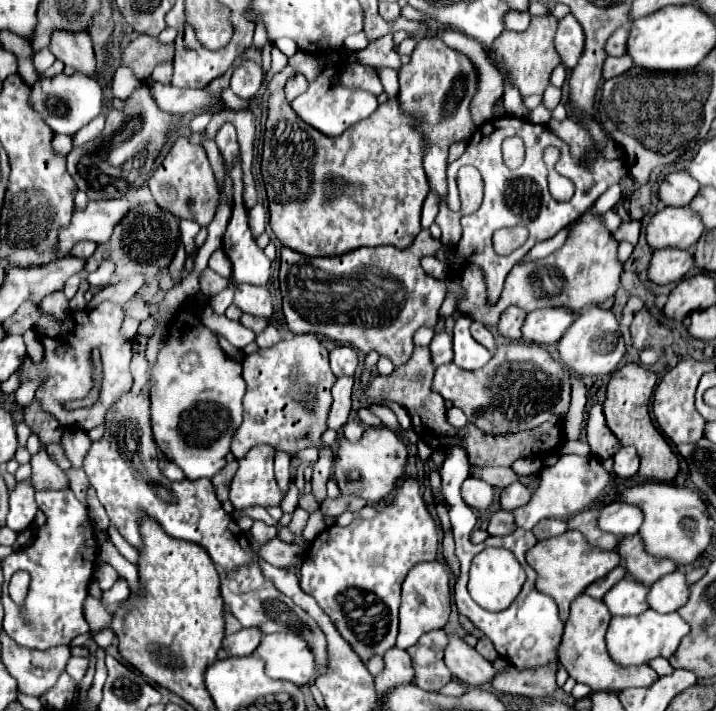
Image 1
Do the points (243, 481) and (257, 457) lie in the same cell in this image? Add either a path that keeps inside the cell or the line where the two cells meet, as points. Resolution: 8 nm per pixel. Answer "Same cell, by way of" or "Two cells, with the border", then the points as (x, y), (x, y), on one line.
Same cell, by way of (252, 469)

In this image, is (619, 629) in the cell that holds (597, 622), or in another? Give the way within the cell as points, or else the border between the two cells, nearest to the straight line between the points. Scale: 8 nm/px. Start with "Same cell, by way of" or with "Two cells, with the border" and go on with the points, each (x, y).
Two cells, with the border (611, 617), (605, 641), (608, 654), (610, 654), (612, 660), (618, 666), (623, 667), (649, 664)

